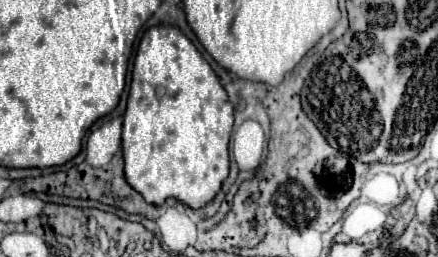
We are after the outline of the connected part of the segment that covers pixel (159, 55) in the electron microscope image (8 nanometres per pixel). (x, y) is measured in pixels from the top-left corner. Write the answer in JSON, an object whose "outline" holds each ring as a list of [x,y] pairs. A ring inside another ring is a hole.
{"outline":[[[159,25],[145,31],[133,61],[131,89],[123,117],[123,159],[127,183],[151,205],[163,205],[165,199],[177,199],[191,209],[209,205],[221,191],[229,175],[229,137],[233,129],[233,105],[227,99],[217,75],[195,49],[195,45],[171,25]]]}

